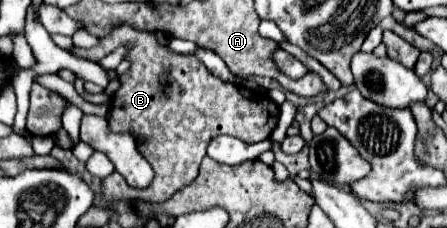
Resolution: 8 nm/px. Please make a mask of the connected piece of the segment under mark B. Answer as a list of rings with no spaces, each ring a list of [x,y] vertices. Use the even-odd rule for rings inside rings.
[[[116,24],[116,28],[108,36],[100,39],[98,46],[92,48],[72,46],[68,52],[76,57],[98,63],[118,46],[130,46],[128,54],[124,56],[124,60],[130,62],[130,68],[120,76],[122,86],[114,94],[114,100],[112,100],[110,128],[114,132],[130,132],[134,138],[138,138],[138,136],[146,138],[146,144],[138,142],[138,150],[152,164],[156,176],[154,176],[154,184],[150,184],[150,188],[138,192],[138,190],[130,188],[122,180],[122,176],[118,176],[118,172],[110,174],[102,182],[102,196],[106,198],[106,202],[116,202],[116,200],[142,200],[142,202],[154,202],[154,204],[166,202],[172,198],[174,192],[178,192],[178,188],[184,188],[186,184],[190,184],[190,180],[194,180],[194,176],[198,176],[200,162],[206,156],[206,146],[212,138],[216,138],[220,134],[228,134],[246,144],[252,144],[252,142],[270,138],[272,130],[276,128],[278,106],[266,94],[260,94],[242,84],[224,82],[224,80],[212,76],[208,72],[208,68],[196,56],[176,54],[166,44],[158,44],[154,32],[142,32],[130,24]]]

